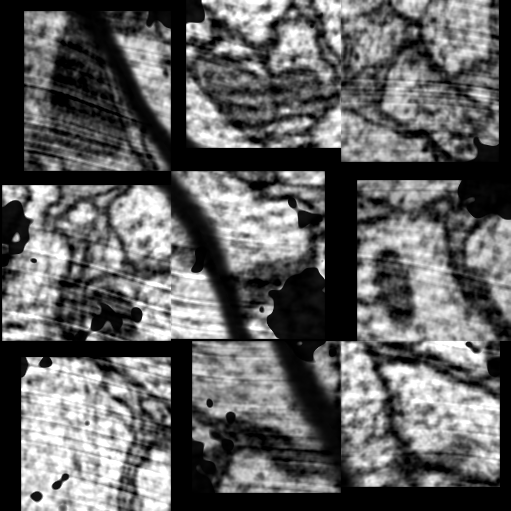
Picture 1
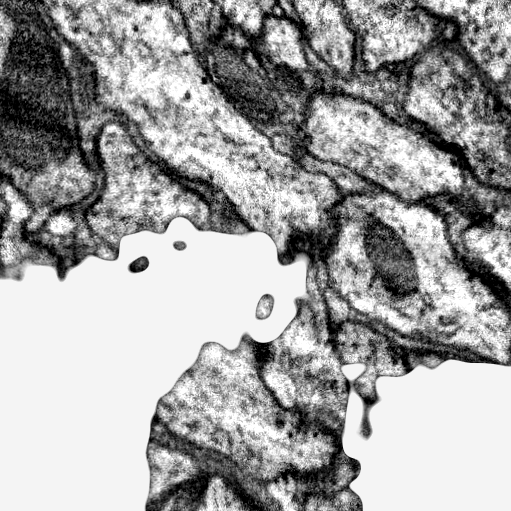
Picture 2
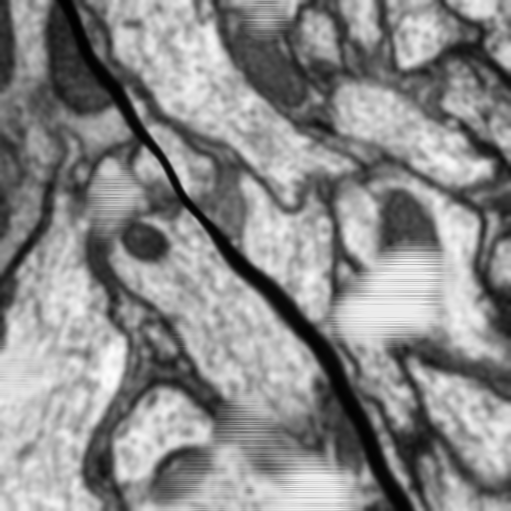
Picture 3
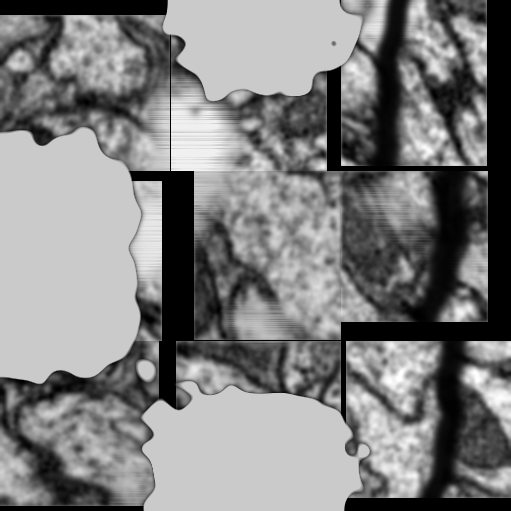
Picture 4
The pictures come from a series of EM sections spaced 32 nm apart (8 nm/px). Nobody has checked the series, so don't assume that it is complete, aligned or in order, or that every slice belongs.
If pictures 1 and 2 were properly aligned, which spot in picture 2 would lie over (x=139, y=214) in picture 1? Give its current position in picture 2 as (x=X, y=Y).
(x=120, y=220)

